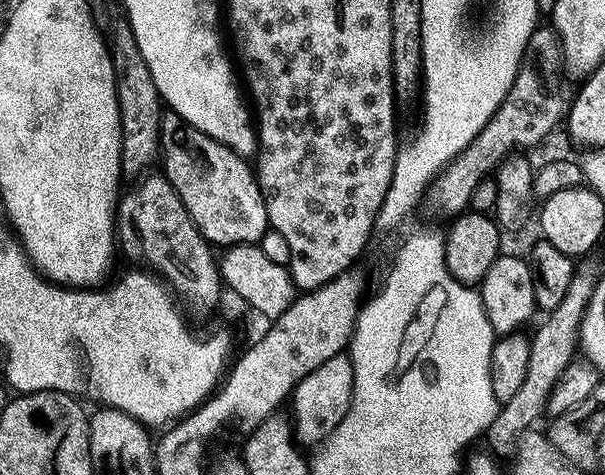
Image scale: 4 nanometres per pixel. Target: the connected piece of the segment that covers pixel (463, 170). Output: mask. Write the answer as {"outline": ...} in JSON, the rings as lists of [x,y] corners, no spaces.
{"outline":[[[544,26],[537,27],[528,40],[528,49],[524,52],[524,61],[518,66],[518,74],[514,78],[514,86],[510,86],[506,98],[498,106],[498,110],[492,115],[490,122],[486,122],[486,126],[482,126],[482,130],[473,138],[470,146],[466,146],[466,150],[459,152],[432,179],[432,183],[426,193],[426,208],[428,204],[428,208],[432,212],[459,214],[465,211],[472,203],[474,186],[478,186],[478,182],[491,177],[507,156],[519,153],[521,150],[528,150],[524,148],[532,148],[535,144],[542,143],[559,124],[561,127],[562,121],[568,115],[570,103],[570,91],[568,92],[567,86],[564,85],[564,80],[566,81],[566,76],[562,71],[560,37],[557,36],[555,28],[551,26],[545,26],[545,28]]]}

